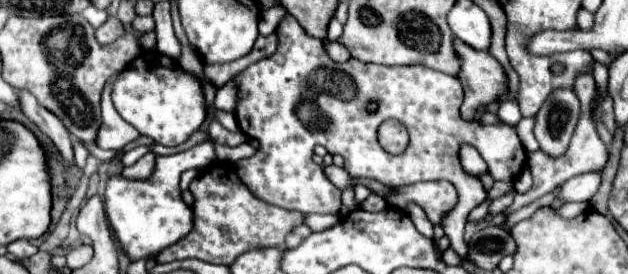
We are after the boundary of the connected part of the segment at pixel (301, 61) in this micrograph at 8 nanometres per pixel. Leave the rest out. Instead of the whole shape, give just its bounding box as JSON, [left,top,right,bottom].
[232,16,526,258]

